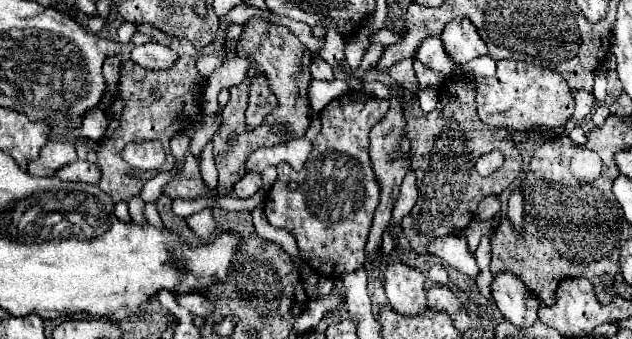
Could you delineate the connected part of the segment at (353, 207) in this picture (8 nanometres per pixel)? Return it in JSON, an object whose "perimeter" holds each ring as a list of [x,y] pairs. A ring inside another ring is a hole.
{"perimeter":[[[345,92],[321,110],[323,126],[305,166],[297,172],[285,162],[277,164],[277,180],[265,198],[265,218],[295,236],[303,262],[319,276],[355,272],[365,264],[365,242],[379,204],[379,184],[369,160],[369,130],[387,108],[387,100]]]}

